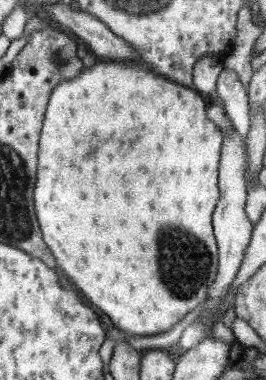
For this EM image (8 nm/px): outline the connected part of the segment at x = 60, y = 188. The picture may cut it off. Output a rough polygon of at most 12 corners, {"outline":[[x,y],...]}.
{"outline":[[143,62],[49,98],[33,204],[117,332],[213,284],[223,134]]}

